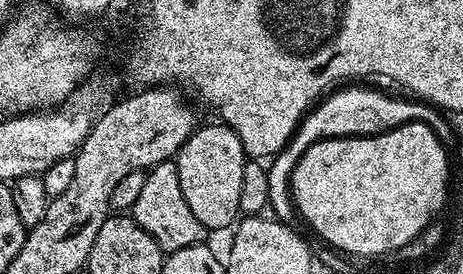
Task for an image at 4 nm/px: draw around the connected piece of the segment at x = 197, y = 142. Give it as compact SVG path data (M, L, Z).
M215 124L192 132L174 158L182 196L190 211L194 211L198 223L202 223L208 231L226 228L237 220L242 199L242 171L246 160L242 139L234 135L230 126Z

